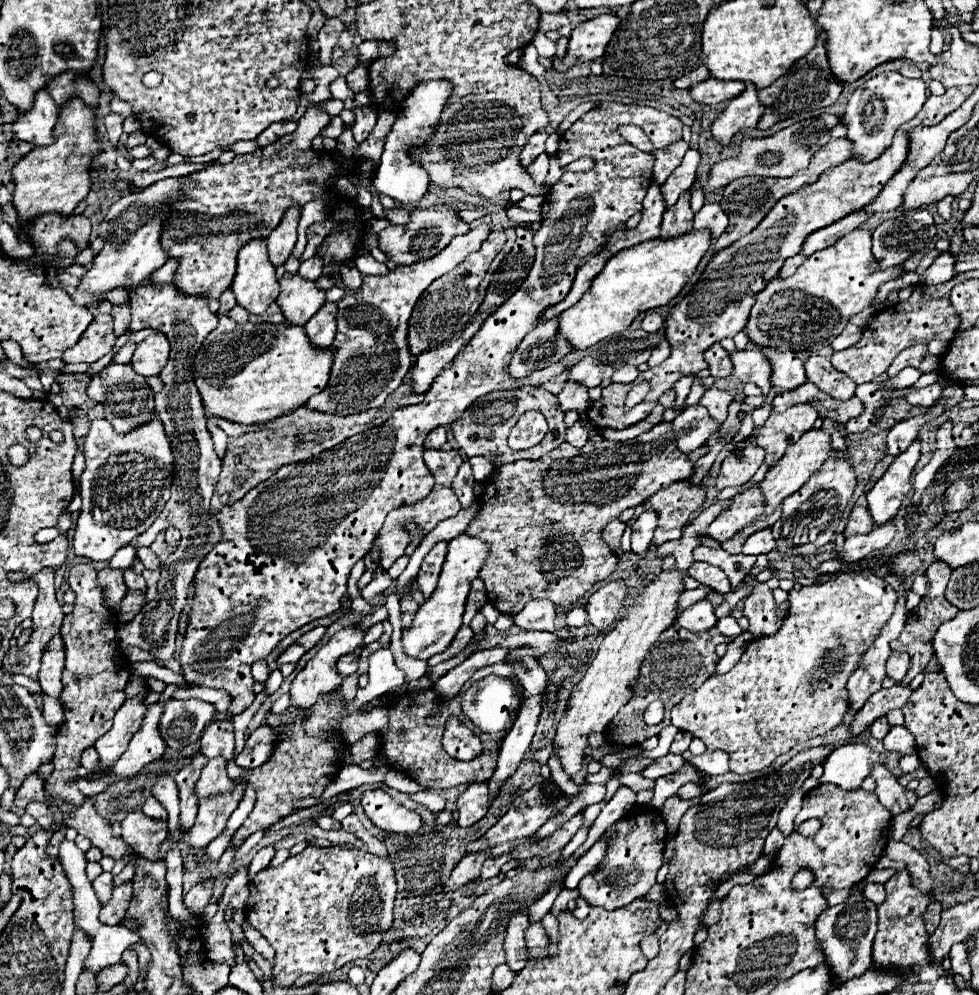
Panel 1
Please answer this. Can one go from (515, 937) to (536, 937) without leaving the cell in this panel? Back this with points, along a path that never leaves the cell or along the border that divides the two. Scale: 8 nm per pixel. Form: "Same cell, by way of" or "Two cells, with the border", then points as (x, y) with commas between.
Two cells, with the border (529, 960), (529, 948), (526, 944), (525, 933), (526, 930), (529, 928), (529, 923), (531, 922)

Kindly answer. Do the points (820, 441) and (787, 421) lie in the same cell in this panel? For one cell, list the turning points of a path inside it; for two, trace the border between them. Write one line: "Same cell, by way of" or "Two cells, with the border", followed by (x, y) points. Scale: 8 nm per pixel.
Two cells, with the border (770, 468), (783, 458), (786, 450), (795, 441), (798, 441), (803, 433), (813, 429)

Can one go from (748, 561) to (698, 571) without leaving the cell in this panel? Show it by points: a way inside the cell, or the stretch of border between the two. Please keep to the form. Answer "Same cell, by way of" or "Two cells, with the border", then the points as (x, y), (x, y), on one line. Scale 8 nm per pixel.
Two cells, with the border (694, 561), (707, 562), (711, 565), (714, 565), (715, 567), (718, 567), (721, 571), (725, 572), (727, 579), (729, 579), (730, 584), (733, 587)

